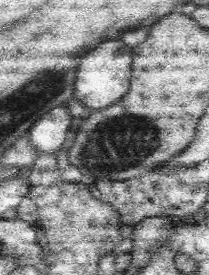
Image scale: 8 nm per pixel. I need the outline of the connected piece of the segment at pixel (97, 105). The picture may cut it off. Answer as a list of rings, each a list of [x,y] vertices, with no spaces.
[[[105,41],[79,61],[75,73],[74,98],[83,105],[86,116],[93,115],[119,103],[129,91],[129,81],[131,81],[131,51],[121,41]]]

